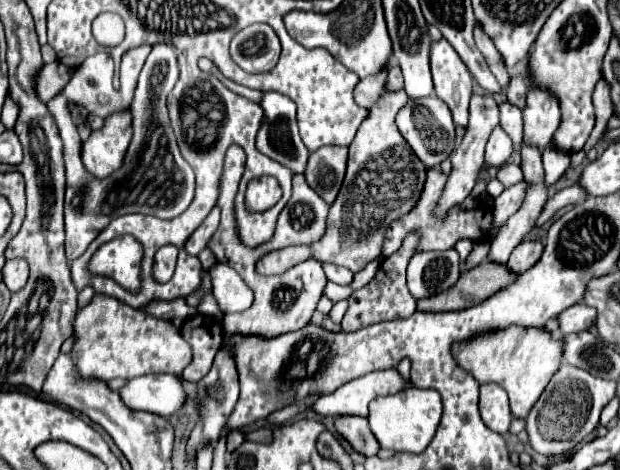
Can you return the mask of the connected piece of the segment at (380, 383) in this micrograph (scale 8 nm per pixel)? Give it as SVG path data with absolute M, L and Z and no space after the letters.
M395 368L369 372L361 378L355 378L343 386L339 386L335 392L321 396L313 410L321 416L339 416L339 414L357 414L367 416L367 406L371 400L387 394L399 394L407 388L411 388L411 380L405 380Z

